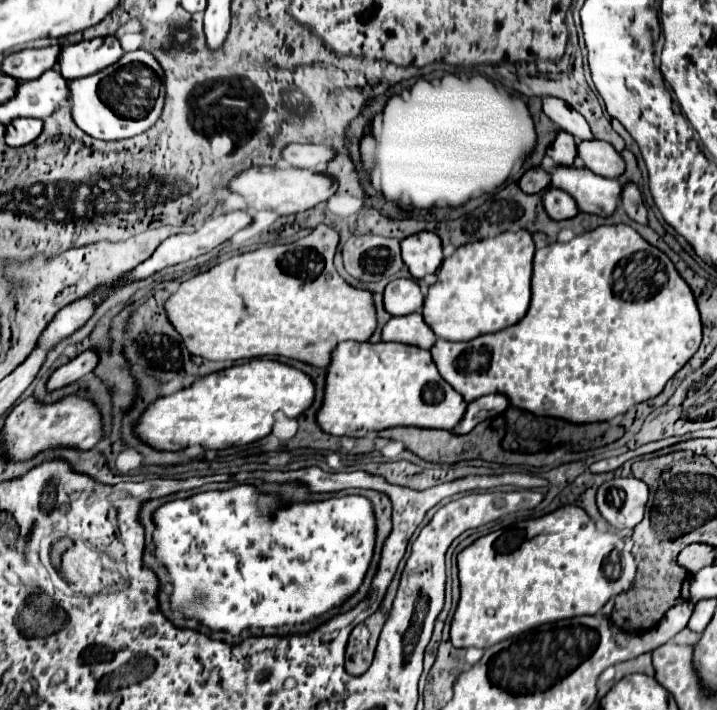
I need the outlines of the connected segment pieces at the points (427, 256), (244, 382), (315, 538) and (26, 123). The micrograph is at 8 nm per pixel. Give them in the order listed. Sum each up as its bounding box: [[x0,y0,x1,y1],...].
[[402,232,444,280],[136,360,316,450],[152,484,376,636],[4,118,42,146]]

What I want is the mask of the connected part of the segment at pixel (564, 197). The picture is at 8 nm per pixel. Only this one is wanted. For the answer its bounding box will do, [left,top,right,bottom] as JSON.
[542,188,578,220]

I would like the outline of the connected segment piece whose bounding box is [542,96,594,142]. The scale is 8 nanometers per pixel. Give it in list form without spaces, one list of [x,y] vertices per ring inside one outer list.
[[[546,96],[546,98],[542,98],[542,110],[556,124],[556,128],[570,132],[576,138],[576,142],[594,138],[584,116],[580,112],[576,112],[574,108],[570,108],[564,100]]]

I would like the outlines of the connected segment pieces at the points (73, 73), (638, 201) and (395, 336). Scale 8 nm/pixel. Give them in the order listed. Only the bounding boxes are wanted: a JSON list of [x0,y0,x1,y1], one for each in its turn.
[[58,36,124,80],[620,182,648,224],[382,312,436,348]]

